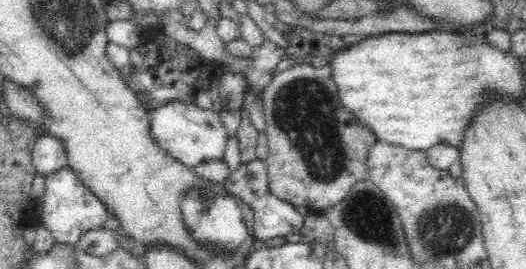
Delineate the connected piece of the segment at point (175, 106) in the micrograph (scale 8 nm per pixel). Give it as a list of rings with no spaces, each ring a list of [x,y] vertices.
[[[180,101],[156,106],[150,112],[150,131],[156,143],[181,164],[193,168],[204,162],[223,160],[229,135],[219,112],[202,109],[192,102],[182,103]]]

